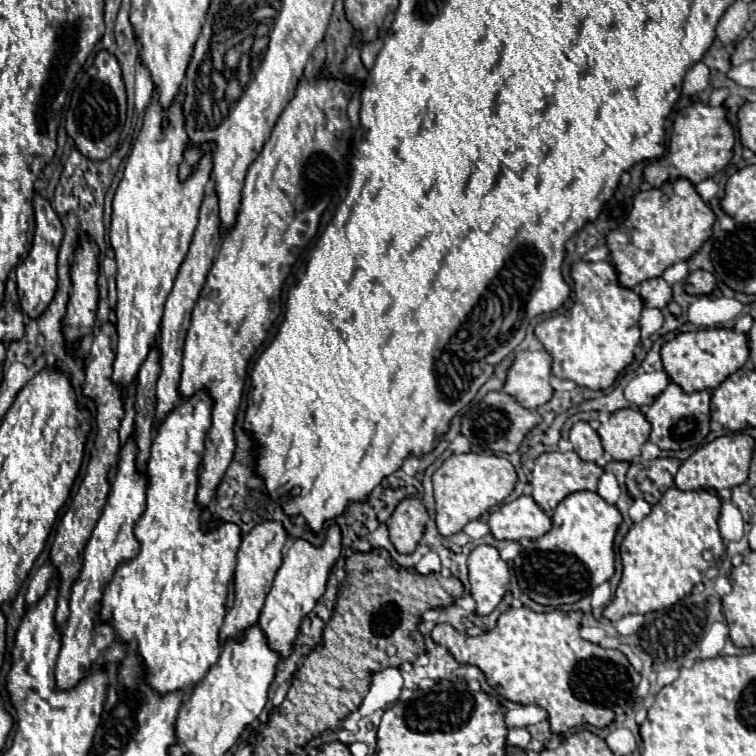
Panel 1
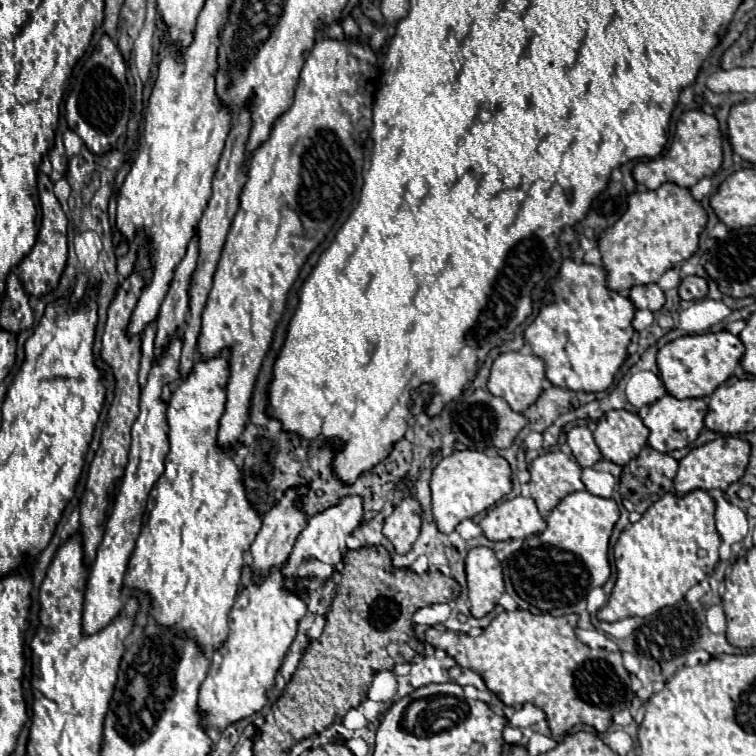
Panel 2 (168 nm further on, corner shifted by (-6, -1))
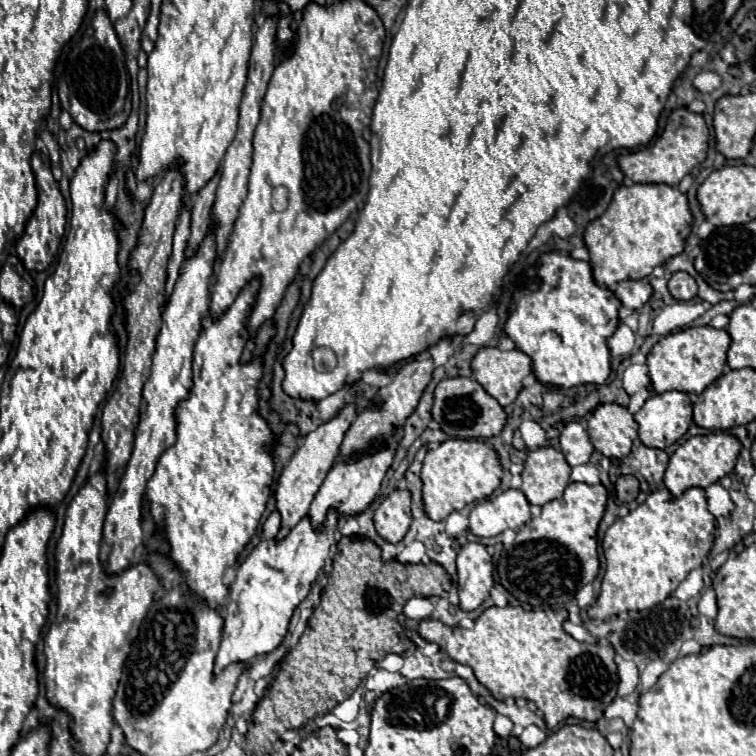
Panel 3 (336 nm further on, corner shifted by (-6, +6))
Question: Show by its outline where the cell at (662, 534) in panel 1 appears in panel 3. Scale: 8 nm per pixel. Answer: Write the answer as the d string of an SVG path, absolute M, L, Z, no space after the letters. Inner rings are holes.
M666 488L652 492L636 510L630 510L628 516L618 518L606 532L602 540L604 556L606 556L606 574L602 578L602 592L598 600L590 606L588 616L608 620L614 614L630 612L630 610L648 610L664 598L668 598L680 582L694 570L702 568L714 544L716 518L708 512L704 488L688 488L680 498L674 498Z

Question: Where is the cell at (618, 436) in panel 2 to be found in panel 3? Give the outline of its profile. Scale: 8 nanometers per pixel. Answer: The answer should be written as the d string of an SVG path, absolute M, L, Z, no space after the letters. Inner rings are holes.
M600 404L588 418L592 446L608 458L624 458L638 438L638 422L620 404Z

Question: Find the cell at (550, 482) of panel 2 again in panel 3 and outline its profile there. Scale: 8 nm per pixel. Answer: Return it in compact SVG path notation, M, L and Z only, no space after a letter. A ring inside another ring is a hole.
M542 446L528 452L520 490L530 504L544 506L564 494L564 488L570 484L570 474L572 468L564 454L558 448Z

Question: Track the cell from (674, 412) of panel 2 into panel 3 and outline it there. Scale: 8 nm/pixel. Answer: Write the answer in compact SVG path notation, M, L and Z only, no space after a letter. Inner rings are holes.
M686 392L652 394L646 404L634 414L640 424L638 436L642 444L652 448L666 448L680 440L692 420L692 400Z

